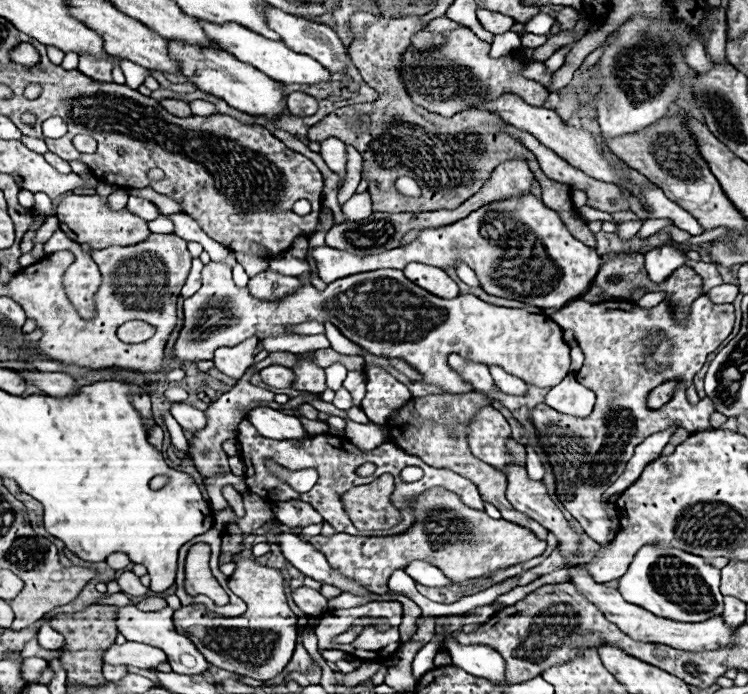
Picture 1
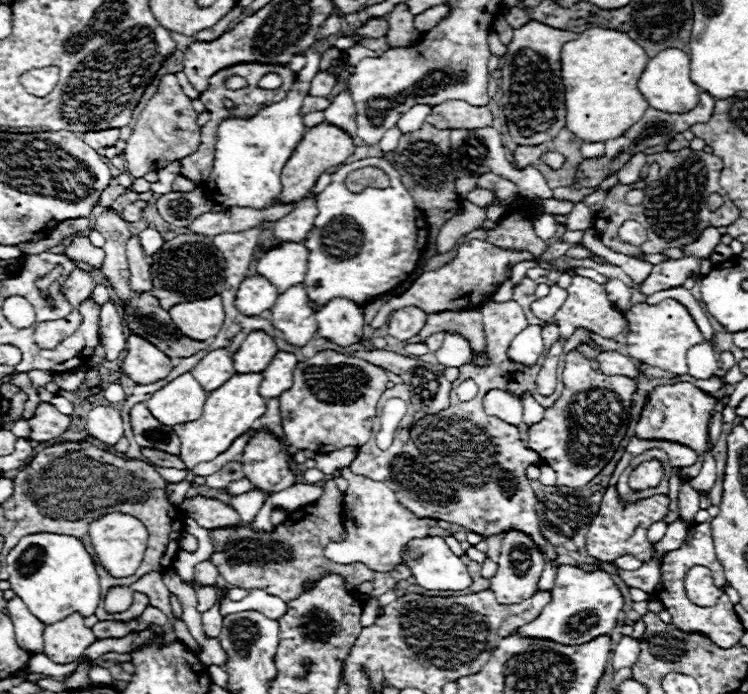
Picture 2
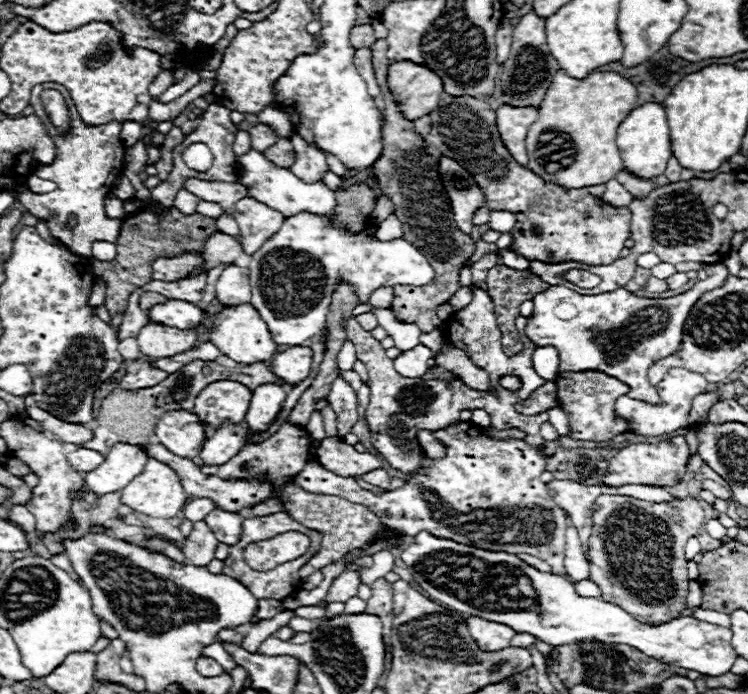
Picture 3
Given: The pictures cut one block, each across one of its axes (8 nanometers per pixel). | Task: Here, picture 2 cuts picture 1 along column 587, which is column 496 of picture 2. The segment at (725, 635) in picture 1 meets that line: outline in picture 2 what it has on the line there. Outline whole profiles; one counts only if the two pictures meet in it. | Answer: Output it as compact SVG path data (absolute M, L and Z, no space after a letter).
M510 530L502 536L500 544L500 558L498 558L498 570L496 576L490 578L490 588L494 590L498 602L502 604L516 604L524 598L530 598L538 590L538 580L544 570L544 554L540 552L538 544L534 540L518 530Z

